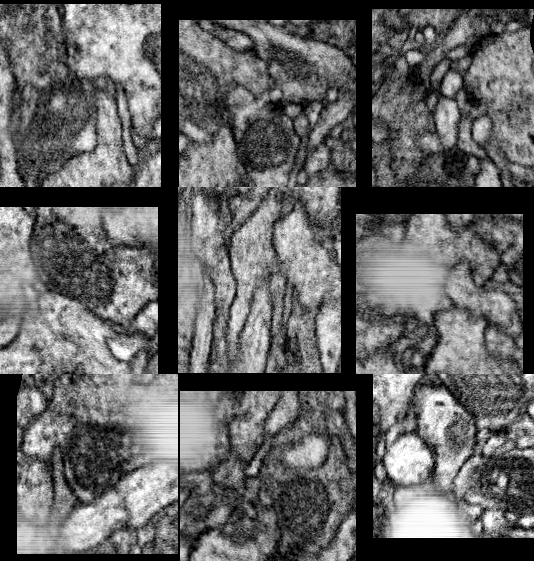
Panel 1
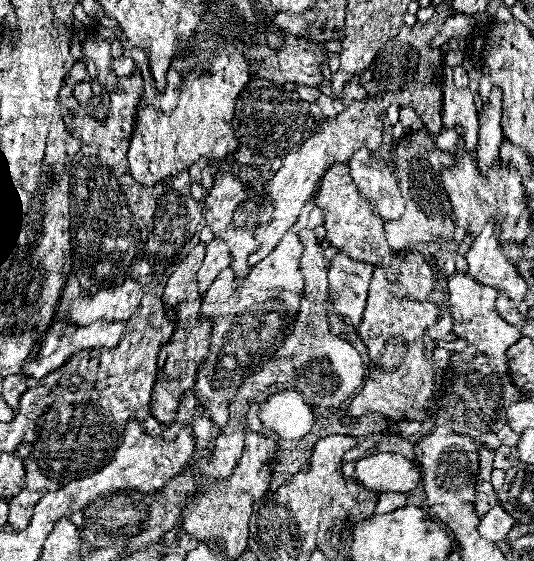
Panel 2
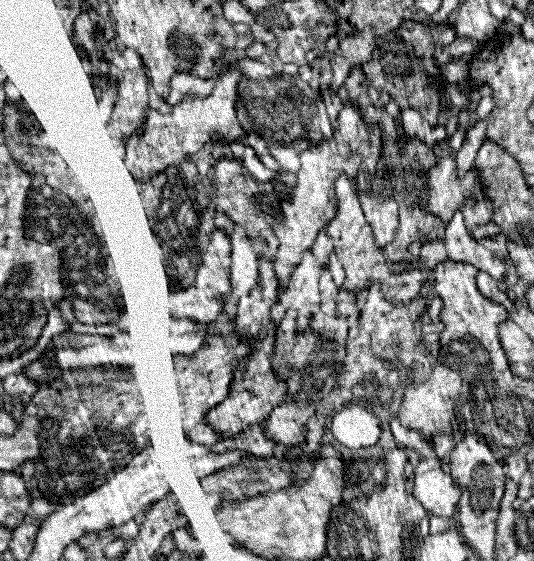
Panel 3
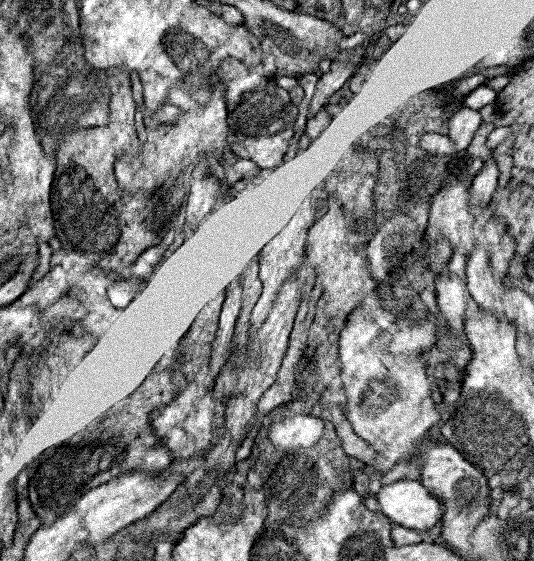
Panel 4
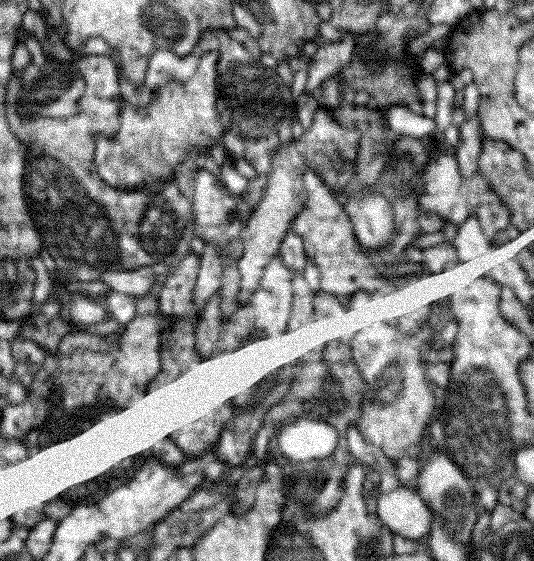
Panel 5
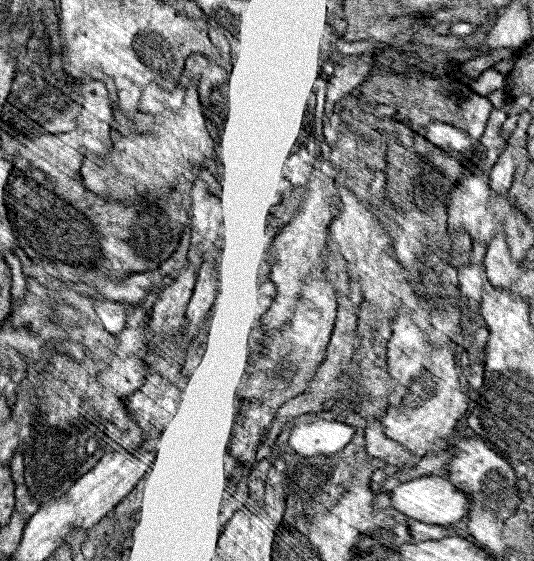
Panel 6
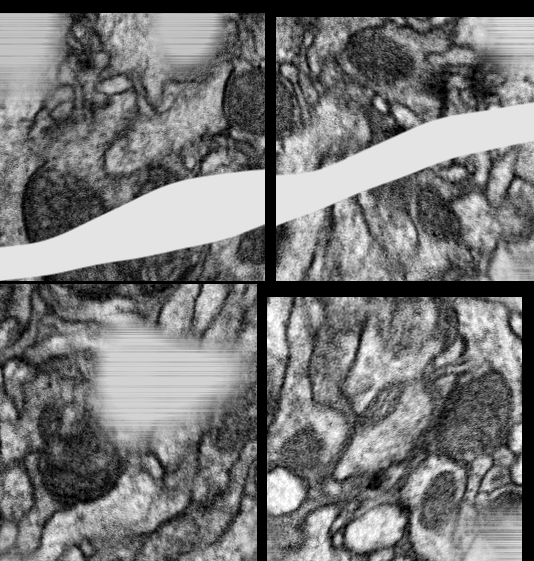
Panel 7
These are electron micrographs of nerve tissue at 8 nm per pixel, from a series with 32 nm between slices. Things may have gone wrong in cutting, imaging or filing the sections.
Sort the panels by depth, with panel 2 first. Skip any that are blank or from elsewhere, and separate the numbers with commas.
2, 7, 3, 5, 6, 4, 1

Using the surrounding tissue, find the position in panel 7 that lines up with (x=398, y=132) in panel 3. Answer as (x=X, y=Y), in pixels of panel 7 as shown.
(x=390, y=126)

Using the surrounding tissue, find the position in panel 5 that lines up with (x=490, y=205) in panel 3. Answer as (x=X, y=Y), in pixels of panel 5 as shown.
(x=510, y=205)

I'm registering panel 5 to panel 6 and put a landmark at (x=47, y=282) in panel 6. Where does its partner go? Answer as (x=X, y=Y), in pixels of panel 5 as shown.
(x=69, y=282)

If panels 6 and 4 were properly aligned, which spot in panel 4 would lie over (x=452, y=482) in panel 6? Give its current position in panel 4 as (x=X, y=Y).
(x=426, y=487)

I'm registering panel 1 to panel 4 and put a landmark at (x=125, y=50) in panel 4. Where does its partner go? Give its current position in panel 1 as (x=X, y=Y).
(x=107, y=57)

